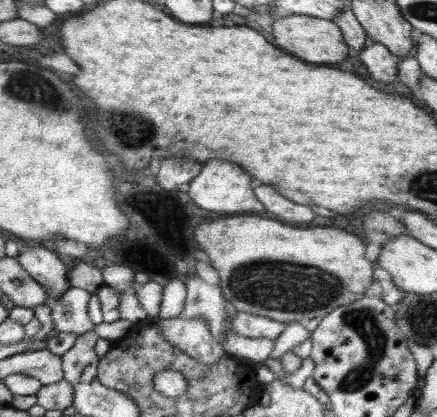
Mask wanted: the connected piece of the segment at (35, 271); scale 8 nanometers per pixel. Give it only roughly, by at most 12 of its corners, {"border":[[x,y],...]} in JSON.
{"border":[[41,243],[20,253],[20,265],[46,287],[48,299],[70,289],[68,268]]}

